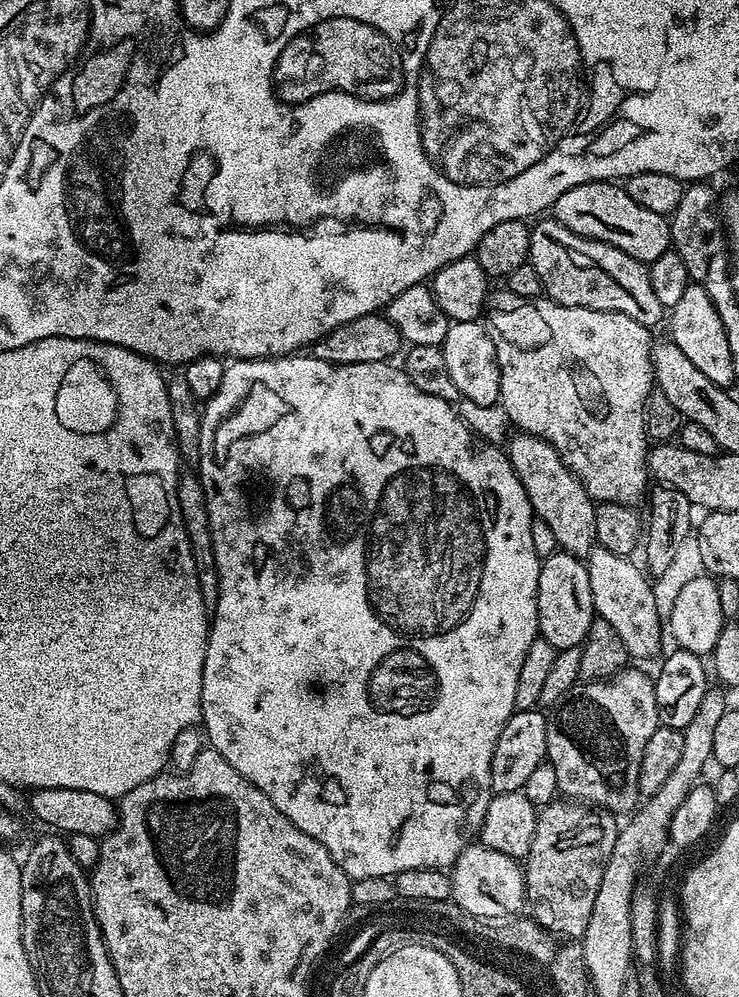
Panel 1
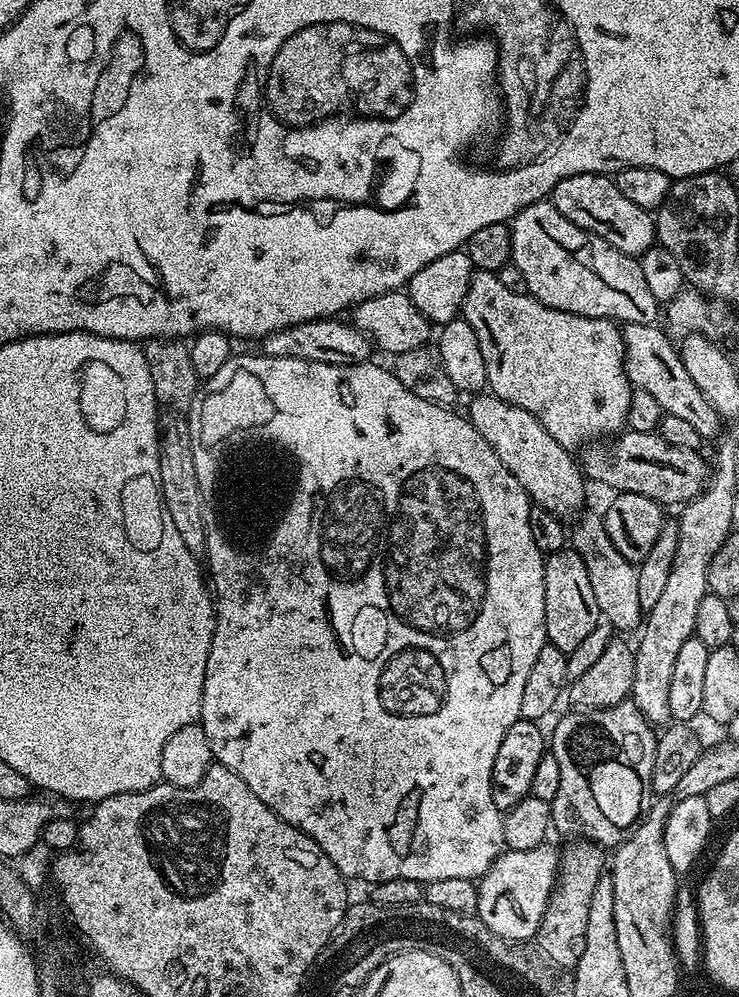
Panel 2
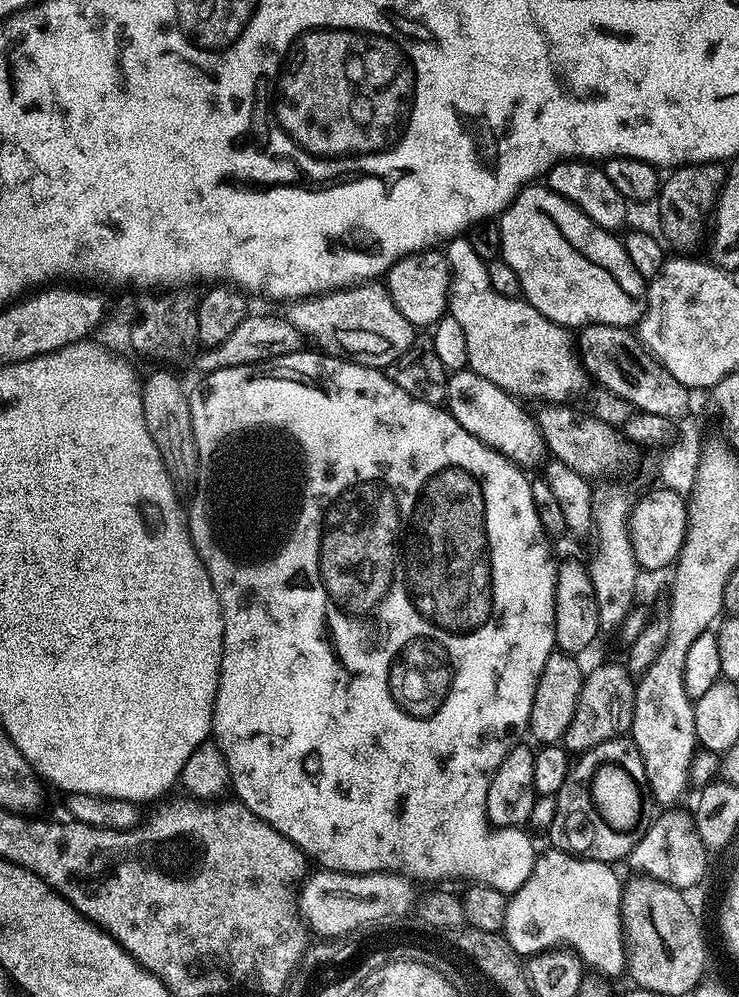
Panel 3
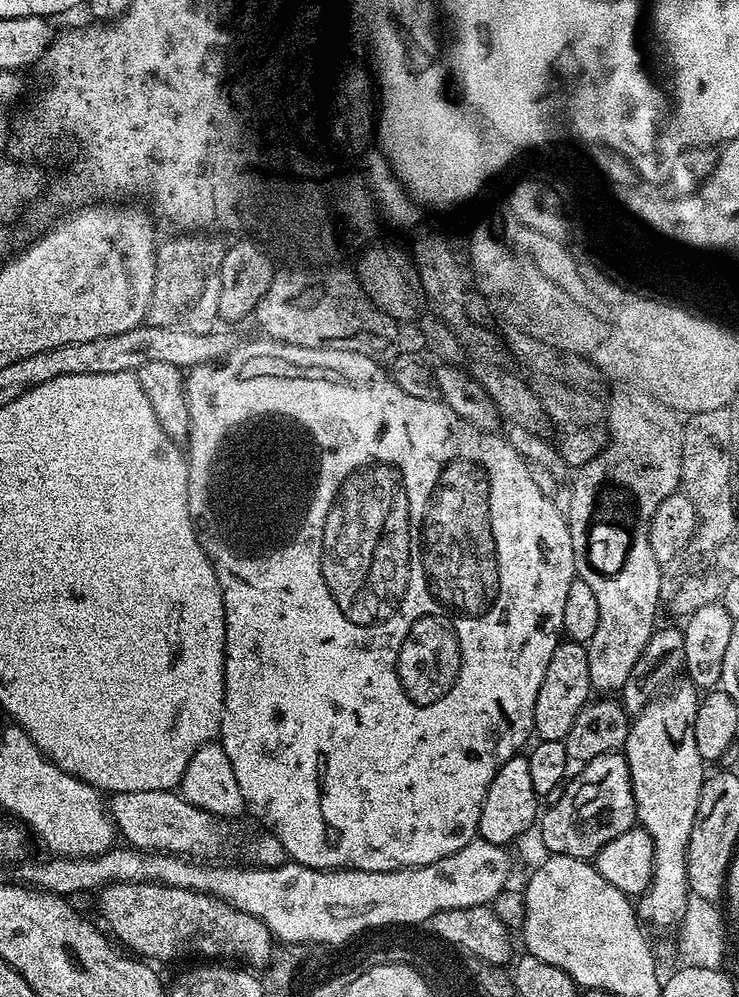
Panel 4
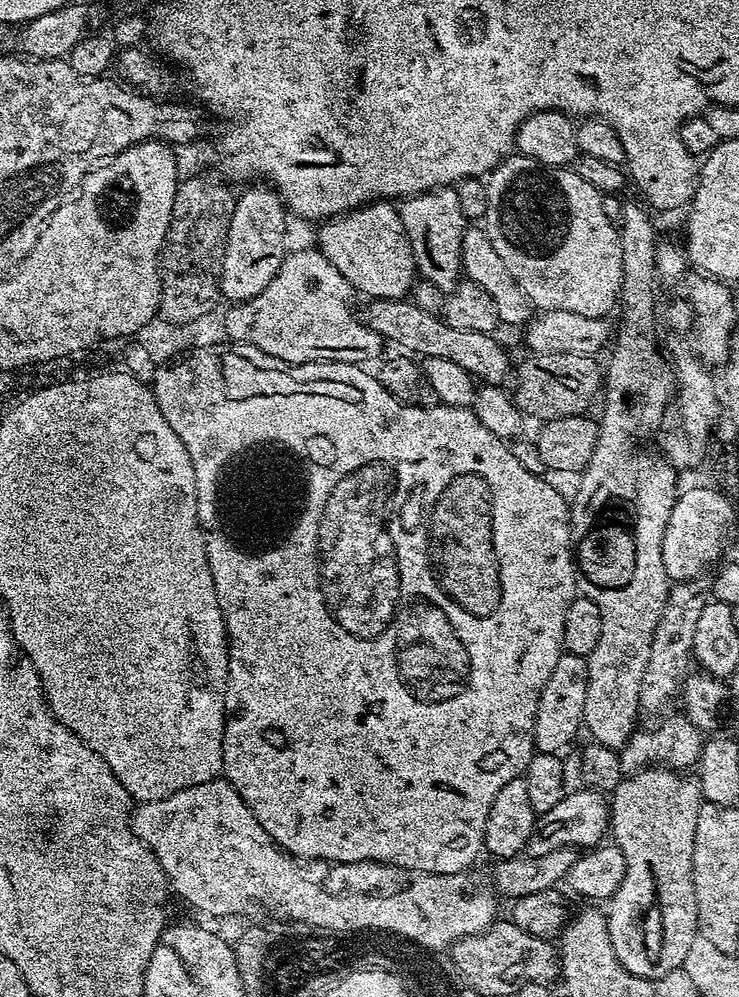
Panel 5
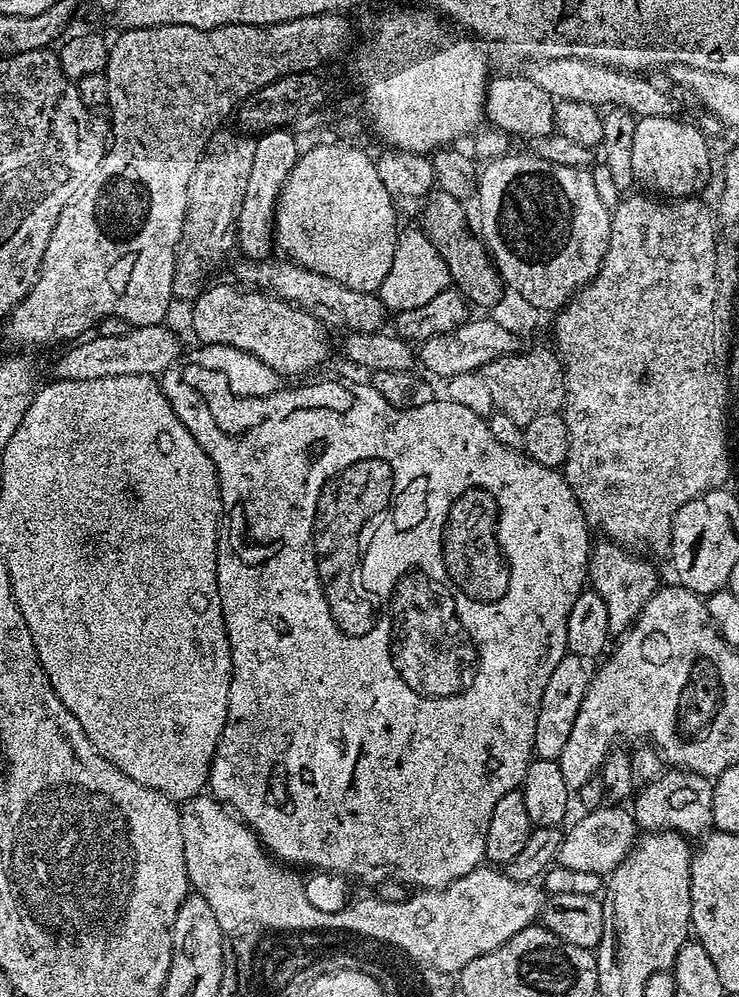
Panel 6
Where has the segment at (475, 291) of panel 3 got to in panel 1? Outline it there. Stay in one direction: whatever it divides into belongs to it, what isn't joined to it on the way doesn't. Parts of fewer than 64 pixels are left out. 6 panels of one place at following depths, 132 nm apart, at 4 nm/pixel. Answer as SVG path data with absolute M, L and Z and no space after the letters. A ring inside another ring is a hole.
M507 290L493 291L486 301L486 327L490 338L494 342L494 350L498 358L500 371L500 398L498 403L505 408L509 421L519 431L529 432L554 446L566 462L566 466L584 484L584 489L592 495L593 501L605 504L627 504L636 506L645 499L650 488L650 473L648 471L648 453L650 441L644 432L644 404L654 390L654 377L652 375L652 350L654 339L650 333L649 325L634 322L634 318L626 318L626 314L617 312L603 312L590 310L582 306L562 306L547 298L527 300L518 298L518 294Z

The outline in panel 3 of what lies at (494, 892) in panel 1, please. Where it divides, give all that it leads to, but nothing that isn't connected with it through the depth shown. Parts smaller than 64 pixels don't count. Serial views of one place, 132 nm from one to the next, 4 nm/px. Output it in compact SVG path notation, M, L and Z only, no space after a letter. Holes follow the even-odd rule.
M547 851L537 855L530 878L508 896L502 935L521 958L568 945L585 965L594 964L599 973L609 977L623 973L626 967L620 921L622 880L616 877L612 869L615 867L570 852Z

